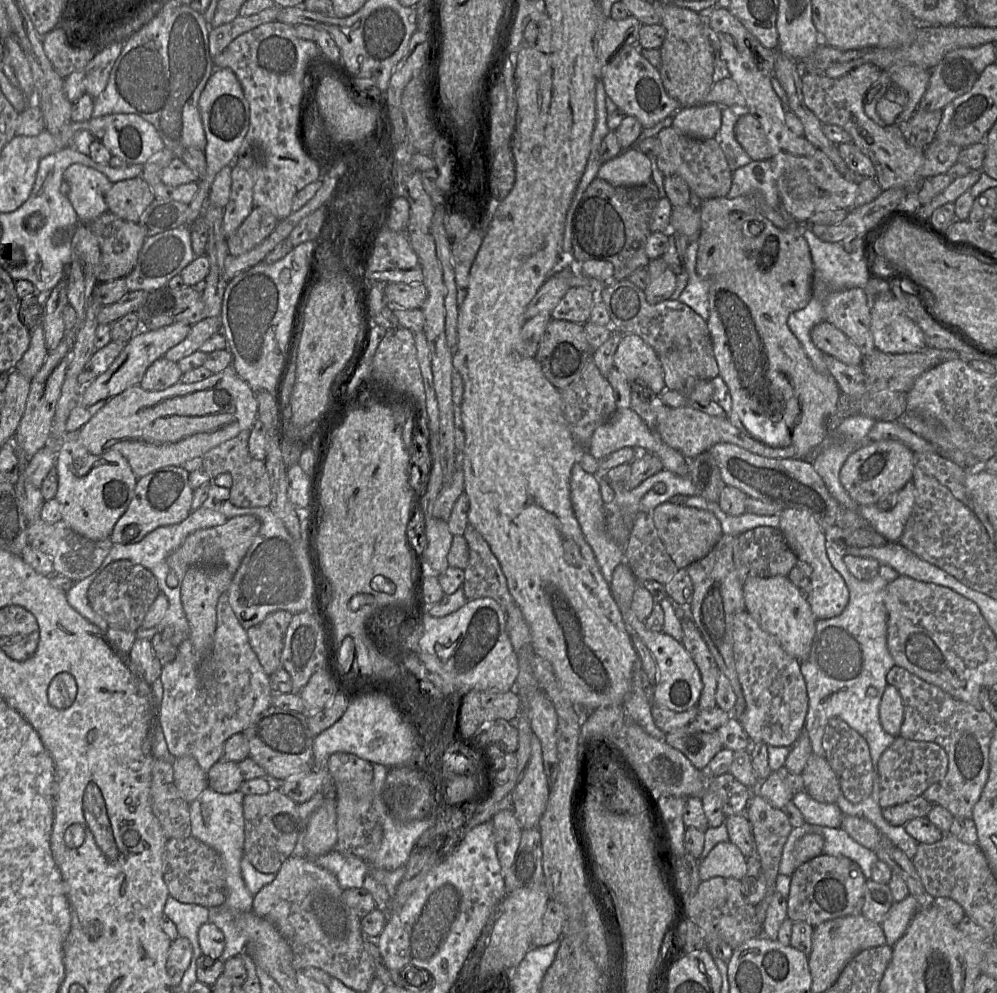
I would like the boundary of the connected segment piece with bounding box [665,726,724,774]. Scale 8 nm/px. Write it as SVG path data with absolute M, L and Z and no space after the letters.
M688 726L665 734L665 742L683 753L704 774L711 759L724 747L717 731L695 731Z

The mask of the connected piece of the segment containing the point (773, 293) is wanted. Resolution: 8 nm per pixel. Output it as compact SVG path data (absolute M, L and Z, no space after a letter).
M748 192L747 194L734 198L716 197L701 201L699 205L701 228L698 237L696 272L701 278L709 281L709 318L707 324L712 340L714 356L718 365L718 376L721 377L727 385L732 399L732 411L728 415L730 423L745 434L768 446L792 446L796 449L799 458L805 458L830 435L827 421L837 410L841 391L831 375L819 373L814 369L800 342L787 325L789 315L807 306L813 297L812 281L814 267L809 246L801 234L803 227L810 226L801 225L796 222L781 205L781 214L787 221L788 226L785 229L776 227L769 219L760 213L759 196L761 196L759 192Z

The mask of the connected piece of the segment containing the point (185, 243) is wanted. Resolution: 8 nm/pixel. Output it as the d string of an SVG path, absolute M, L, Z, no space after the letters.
M187 225L147 237L139 252L133 270L125 277L130 291L144 290L152 292L162 288L194 259L196 255L192 250L190 229Z

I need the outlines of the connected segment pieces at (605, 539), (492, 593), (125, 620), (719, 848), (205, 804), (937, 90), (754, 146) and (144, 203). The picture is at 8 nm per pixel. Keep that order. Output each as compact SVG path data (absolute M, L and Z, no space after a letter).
M577 461L574 463L571 471L570 496L573 511L584 538L593 550L604 579L610 584L616 567L625 562L624 549L606 531L605 503L600 492L599 477L585 472Z
M468 523L463 537L469 549L462 589L467 601L492 598L506 611L516 604L507 586L499 561L480 533Z
M118 560L95 578L88 590L88 600L109 627L136 633L159 593L157 579L151 571L129 560Z
M730 840L716 844L709 854L699 859L699 877L702 881L713 877L742 880L747 873L747 858Z
M211 788L205 789L200 796L190 803L191 836L213 848L220 856L225 870L227 898L220 906L212 907L214 924L223 932L225 948L220 960L225 962L239 955L246 948L246 938L235 926L235 917L239 913L251 912L254 895L245 885L241 873L241 860L244 857L245 822L241 791L230 794L218 793Z
M943 58L931 70L928 88L917 112L942 110L951 101L969 92L979 74L967 59Z
M750 113L738 117L734 135L753 161L770 159L770 148L761 123Z
M142 176L115 182L105 194L108 211L130 222L138 222L155 198Z

